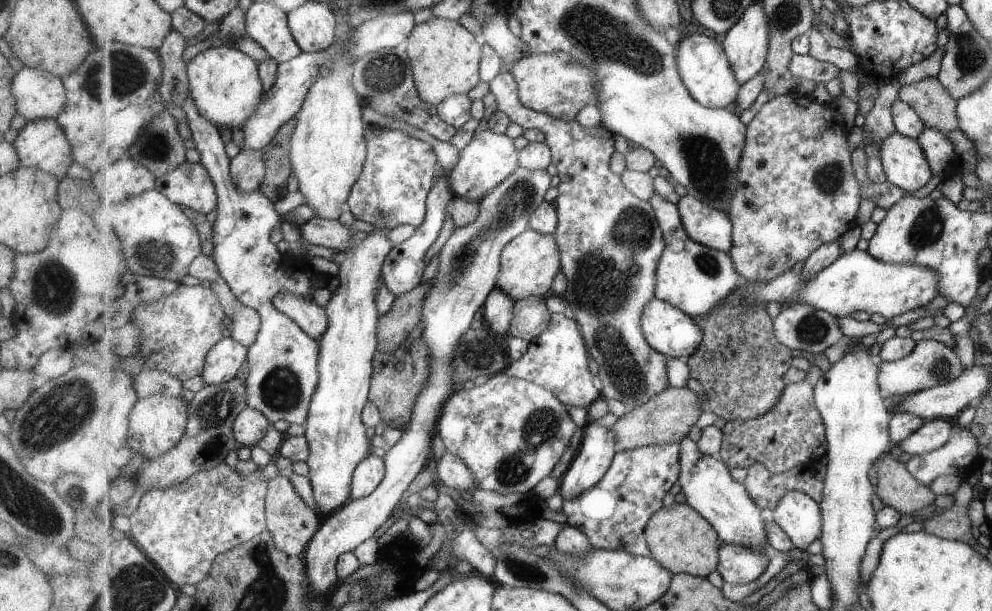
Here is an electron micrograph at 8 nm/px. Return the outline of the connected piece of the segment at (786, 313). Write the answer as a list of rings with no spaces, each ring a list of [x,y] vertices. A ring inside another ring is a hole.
[[[807,304],[784,308],[774,318],[777,340],[792,350],[824,354],[844,338],[837,317]]]

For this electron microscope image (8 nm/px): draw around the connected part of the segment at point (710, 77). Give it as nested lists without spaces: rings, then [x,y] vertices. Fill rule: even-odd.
[[[693,34],[679,41],[676,47],[679,74],[693,98],[708,108],[732,108],[742,86],[735,78],[721,37],[709,38],[705,34]]]

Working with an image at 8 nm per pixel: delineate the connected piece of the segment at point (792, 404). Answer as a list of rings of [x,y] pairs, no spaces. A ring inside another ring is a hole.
[[[806,379],[788,385],[783,398],[769,414],[757,419],[727,421],[722,432],[725,436],[719,456],[729,469],[749,469],[751,464],[763,462],[771,472],[783,473],[797,464],[808,464],[827,454],[826,427],[815,403],[815,384]]]

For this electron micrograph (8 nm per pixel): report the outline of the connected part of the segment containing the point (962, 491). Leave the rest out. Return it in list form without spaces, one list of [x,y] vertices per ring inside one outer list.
[[[963,480],[952,496],[953,506],[949,510],[938,510],[938,514],[931,516],[931,519],[920,520],[923,524],[922,531],[944,540],[967,544],[972,539],[971,520],[965,513],[972,496],[971,484]]]

